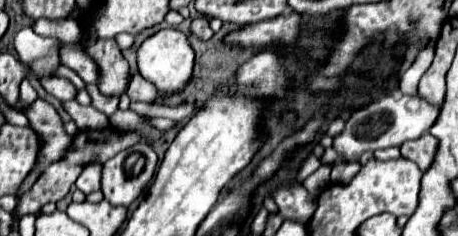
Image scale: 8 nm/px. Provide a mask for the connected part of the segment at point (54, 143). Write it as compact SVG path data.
M36 99L22 113L28 117L30 127L40 133L44 145L42 145L42 149L38 153L38 159L36 159L34 169L22 181L22 185L18 189L18 197L22 197L26 191L30 191L30 187L40 177L40 173L46 167L50 167L54 161L62 159L64 153L72 147L72 137L66 133L60 115L56 113L56 109L50 103Z

